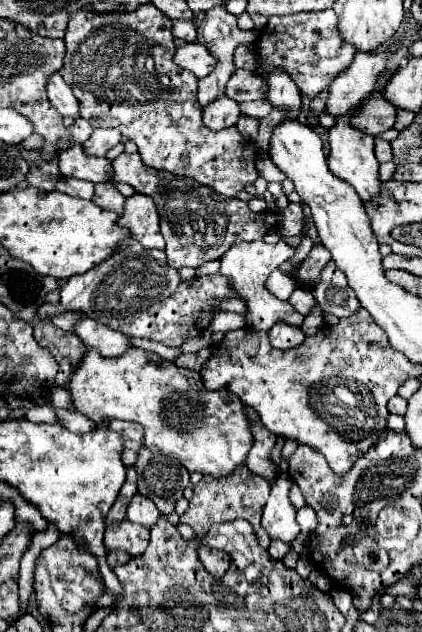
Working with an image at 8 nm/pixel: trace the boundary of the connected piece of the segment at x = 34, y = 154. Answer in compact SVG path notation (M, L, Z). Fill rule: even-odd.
M21 150L21 152L31 166L27 182L41 190L55 190L55 184L61 178L59 168L57 168L57 156L53 156L53 160L49 160L49 162L43 162L39 156L39 150L31 150L31 152Z

